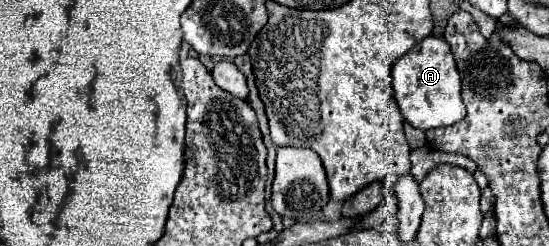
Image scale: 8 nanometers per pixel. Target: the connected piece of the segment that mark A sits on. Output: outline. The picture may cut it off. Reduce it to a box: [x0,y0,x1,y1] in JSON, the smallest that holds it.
[391,35,465,131]

